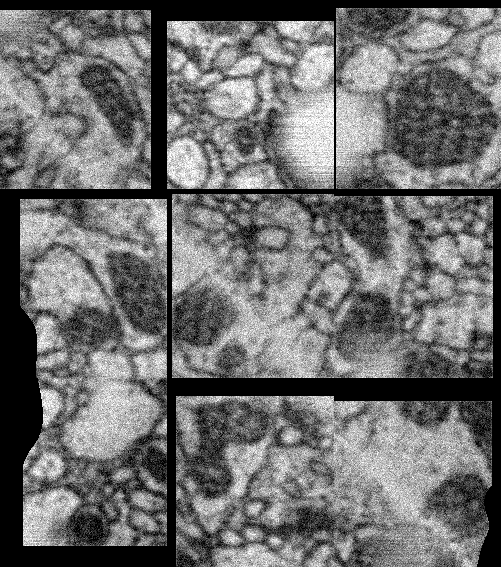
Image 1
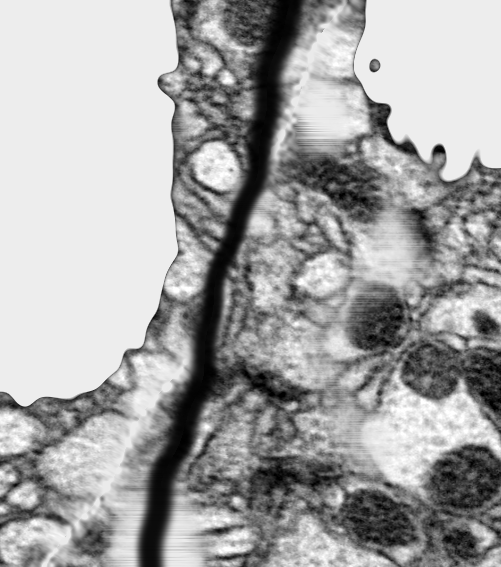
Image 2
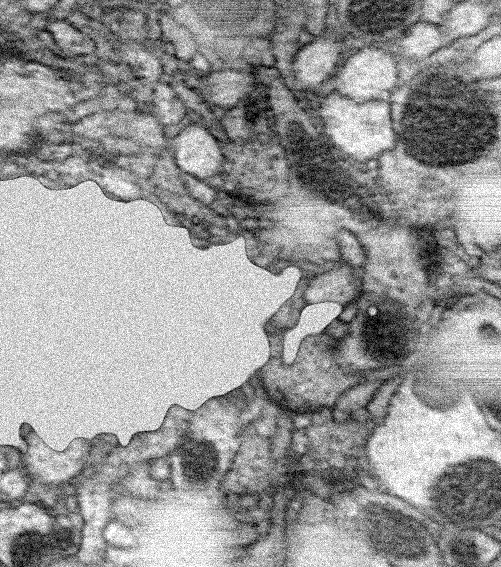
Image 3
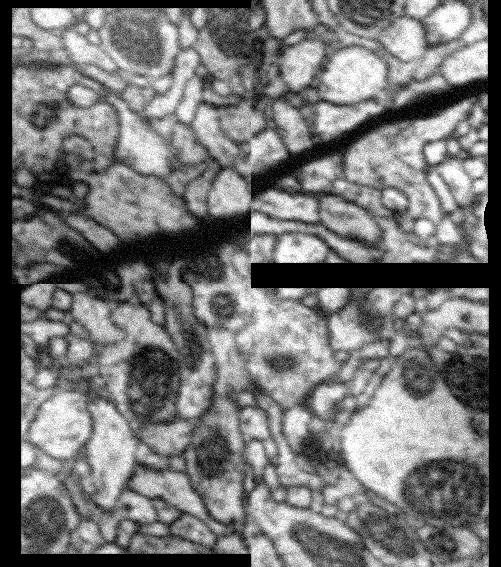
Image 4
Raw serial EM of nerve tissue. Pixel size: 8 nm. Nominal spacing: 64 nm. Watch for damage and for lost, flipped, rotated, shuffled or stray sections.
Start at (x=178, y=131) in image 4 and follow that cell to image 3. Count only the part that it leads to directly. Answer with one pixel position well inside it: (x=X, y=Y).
(x=168, y=110)

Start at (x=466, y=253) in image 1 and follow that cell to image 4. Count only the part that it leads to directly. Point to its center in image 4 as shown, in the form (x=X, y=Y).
(x=461, y=185)

